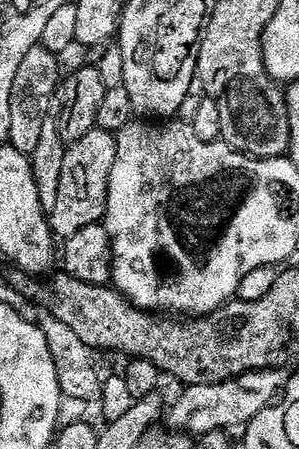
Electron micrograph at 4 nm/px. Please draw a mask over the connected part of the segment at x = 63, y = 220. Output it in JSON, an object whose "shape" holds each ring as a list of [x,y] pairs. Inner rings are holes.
{"shape":[[[95,128],[78,142],[72,143],[63,156],[63,176],[59,176],[59,196],[48,211],[49,226],[58,239],[75,236],[88,226],[98,225],[105,217],[111,164],[115,164],[117,139],[108,130]]]}

